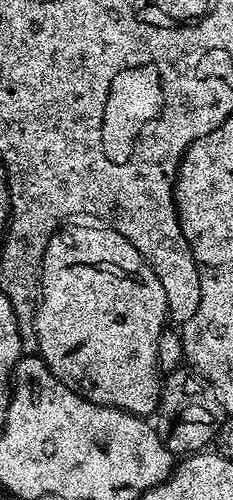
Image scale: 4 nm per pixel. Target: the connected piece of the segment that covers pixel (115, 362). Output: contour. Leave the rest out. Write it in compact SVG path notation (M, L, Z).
M96 228L67 229L52 241L50 247L43 249L43 263L39 266L39 303L35 306L35 338L39 344L38 356L47 364L47 369L65 387L69 387L86 401L94 405L108 405L110 409L119 409L123 413L131 413L134 417L150 418L159 408L159 394L161 392L161 374L157 363L157 343L161 339L163 330L168 328L169 314L165 290L157 280L157 275L149 267L149 263L129 243L129 239L122 237L118 231L100 231Z

